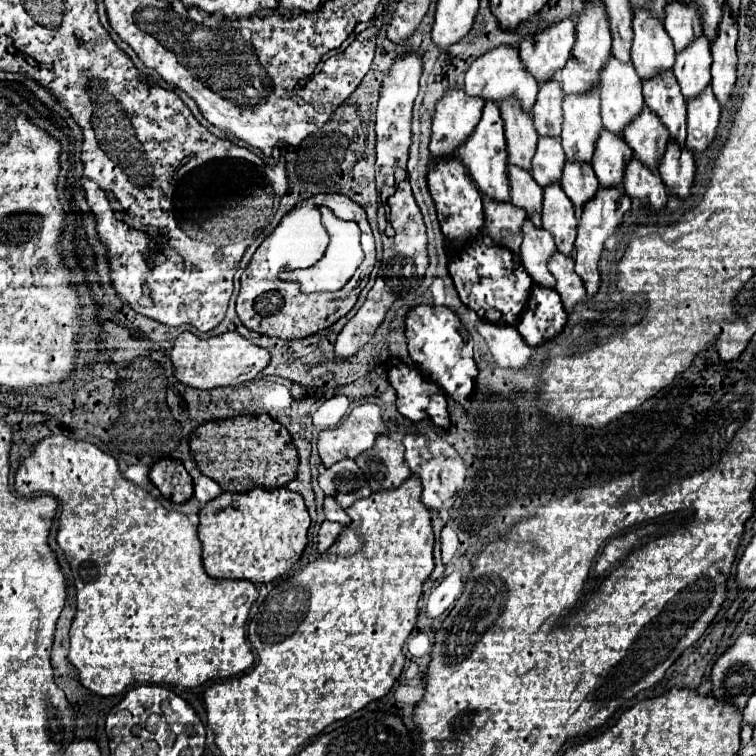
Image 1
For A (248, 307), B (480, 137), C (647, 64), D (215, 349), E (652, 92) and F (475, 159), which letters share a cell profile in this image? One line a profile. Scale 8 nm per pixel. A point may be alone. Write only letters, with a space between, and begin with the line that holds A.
A
B F
C
D
E

